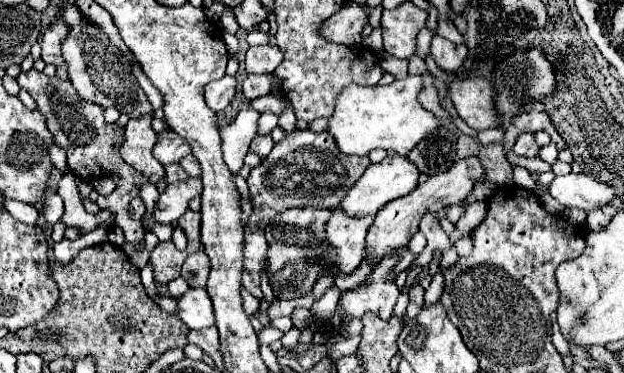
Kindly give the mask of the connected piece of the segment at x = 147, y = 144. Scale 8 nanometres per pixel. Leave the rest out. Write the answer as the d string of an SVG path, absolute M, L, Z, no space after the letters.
M152 115L140 119L130 119L126 125L126 141L120 149L122 159L134 169L150 177L150 183L156 183L164 177L164 167L152 157L156 145L156 133L152 129Z

